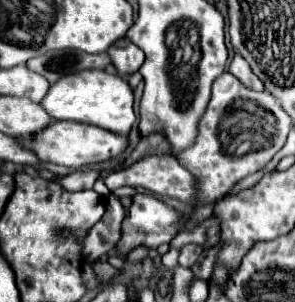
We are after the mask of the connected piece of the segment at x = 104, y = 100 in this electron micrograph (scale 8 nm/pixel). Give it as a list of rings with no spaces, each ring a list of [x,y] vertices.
[[[81,70],[77,74],[67,74],[61,82],[55,82],[49,88],[49,94],[41,106],[53,114],[55,120],[95,124],[107,130],[117,130],[117,134],[129,134],[135,124],[131,86],[123,76],[107,74],[105,70]]]

